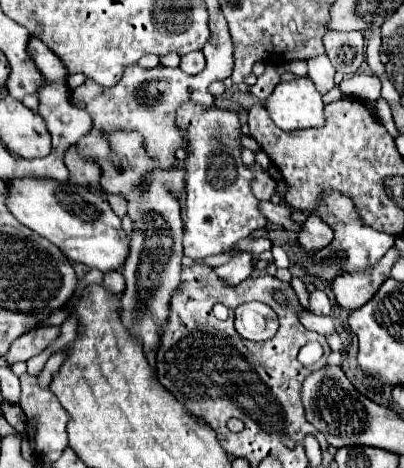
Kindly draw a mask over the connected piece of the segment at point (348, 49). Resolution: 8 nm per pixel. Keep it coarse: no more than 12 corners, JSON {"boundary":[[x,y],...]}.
{"boundary":[[326,31],[324,47],[342,75],[364,61],[362,31]]}

